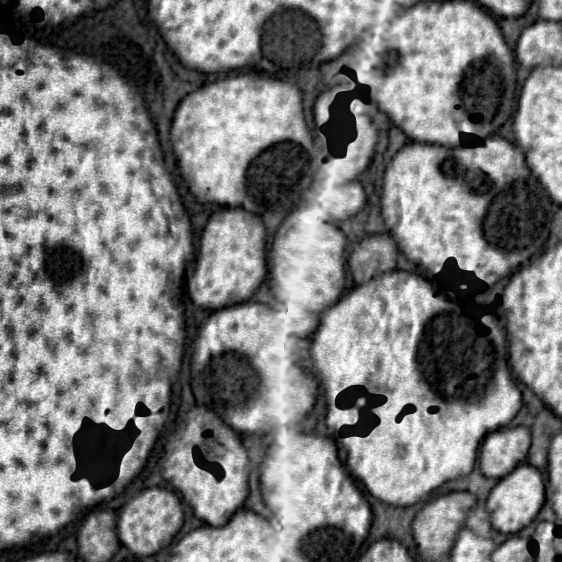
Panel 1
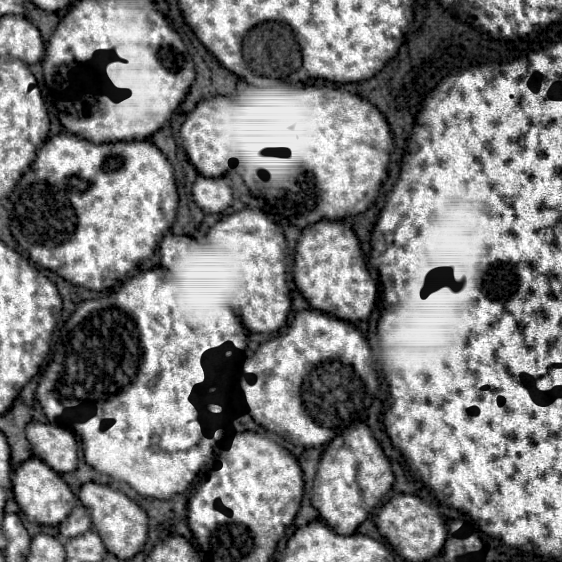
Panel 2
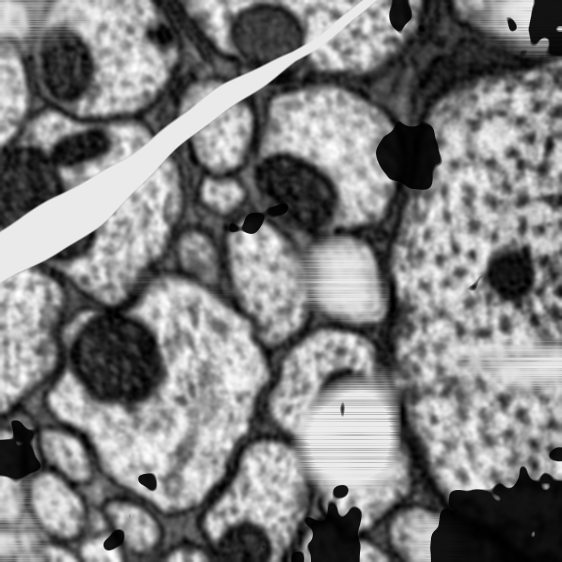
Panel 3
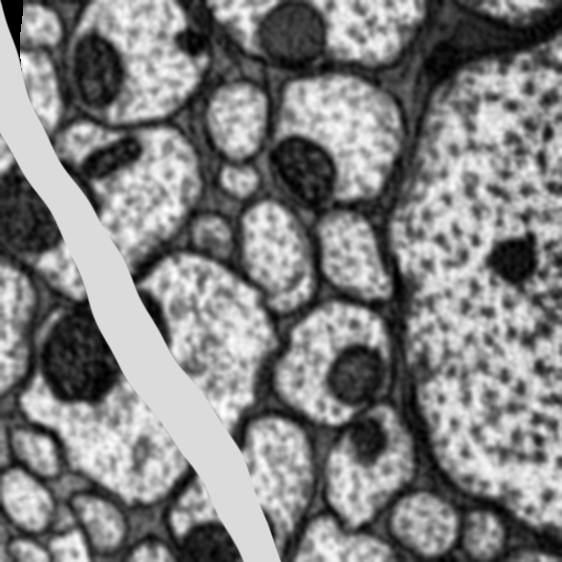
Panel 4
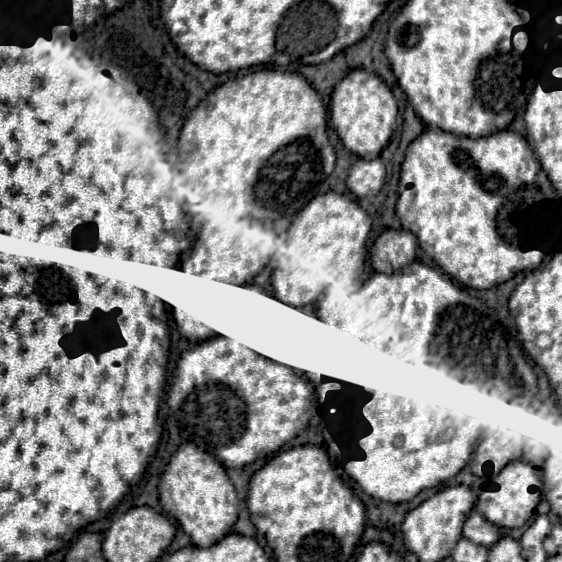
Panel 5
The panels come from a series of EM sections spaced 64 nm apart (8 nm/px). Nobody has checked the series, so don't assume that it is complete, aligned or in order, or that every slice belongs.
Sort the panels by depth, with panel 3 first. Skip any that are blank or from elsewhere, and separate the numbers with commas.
3, 4, 1, 2, 5

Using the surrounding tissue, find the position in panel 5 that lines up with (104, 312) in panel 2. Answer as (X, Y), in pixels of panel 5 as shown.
(468, 306)

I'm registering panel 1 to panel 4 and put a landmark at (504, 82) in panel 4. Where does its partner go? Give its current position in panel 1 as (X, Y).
(66, 77)

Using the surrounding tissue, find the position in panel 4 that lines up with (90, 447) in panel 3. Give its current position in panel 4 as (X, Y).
(59, 443)

